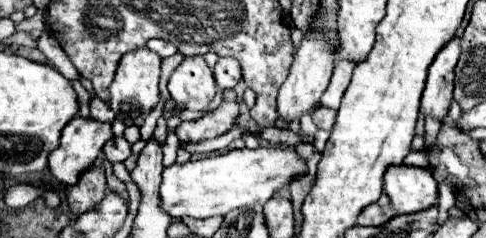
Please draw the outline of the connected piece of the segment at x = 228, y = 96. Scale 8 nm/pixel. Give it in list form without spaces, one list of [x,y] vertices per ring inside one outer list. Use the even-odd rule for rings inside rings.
[[[223,90],[223,102],[193,122],[181,122],[177,128],[179,140],[207,140],[229,132],[239,116],[239,104],[235,90]]]

